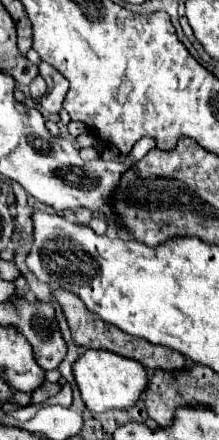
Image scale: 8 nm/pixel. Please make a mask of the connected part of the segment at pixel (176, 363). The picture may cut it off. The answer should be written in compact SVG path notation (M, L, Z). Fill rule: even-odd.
M56 289L56 291L52 291L52 295L54 295L56 303L62 307L62 313L66 315L66 321L68 321L68 327L70 327L70 333L72 333L72 341L78 347L112 351L116 355L140 361L146 369L166 369L166 371L172 371L172 369L182 369L186 365L186 361L184 361L184 357L180 353L174 353L172 349L162 347L162 345L154 345L154 343L150 343L146 339L130 337L128 333L122 333L122 329L114 329L114 325L106 325L104 321L98 321L98 317L94 317L94 313L90 313L86 309L86 305L82 305L82 301L78 297L74 297L74 293L66 293L62 289Z

